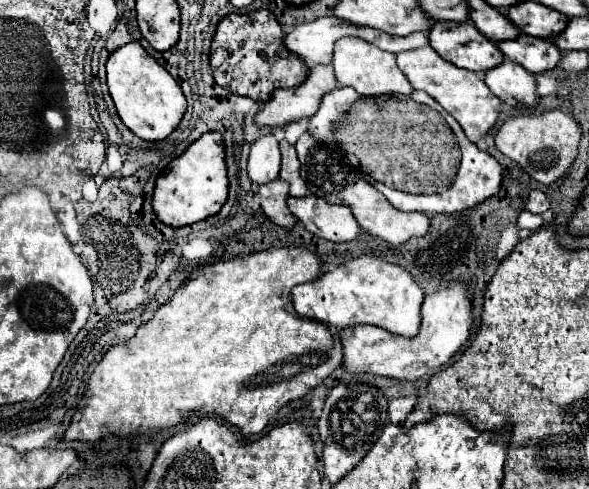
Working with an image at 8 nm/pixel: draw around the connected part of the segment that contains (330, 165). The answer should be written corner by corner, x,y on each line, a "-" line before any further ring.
303,133
295,143
301,161
301,175
309,193
327,199
331,205
351,207
361,229
385,239
391,245
401,245
411,237
423,237
429,231
429,217
425,213
405,213
395,209
385,195
381,195
369,181
357,163
351,163
345,153
333,145
315,139
311,133

